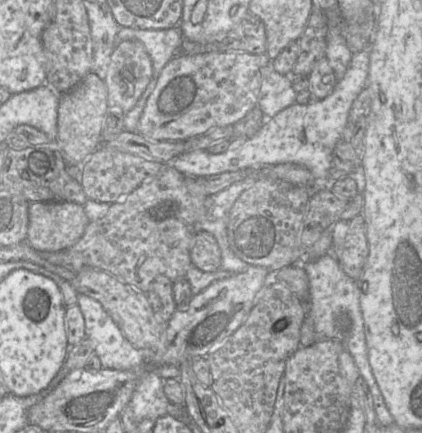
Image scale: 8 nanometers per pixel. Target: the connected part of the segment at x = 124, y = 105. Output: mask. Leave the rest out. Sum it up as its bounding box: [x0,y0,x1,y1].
[104,40,153,113]

